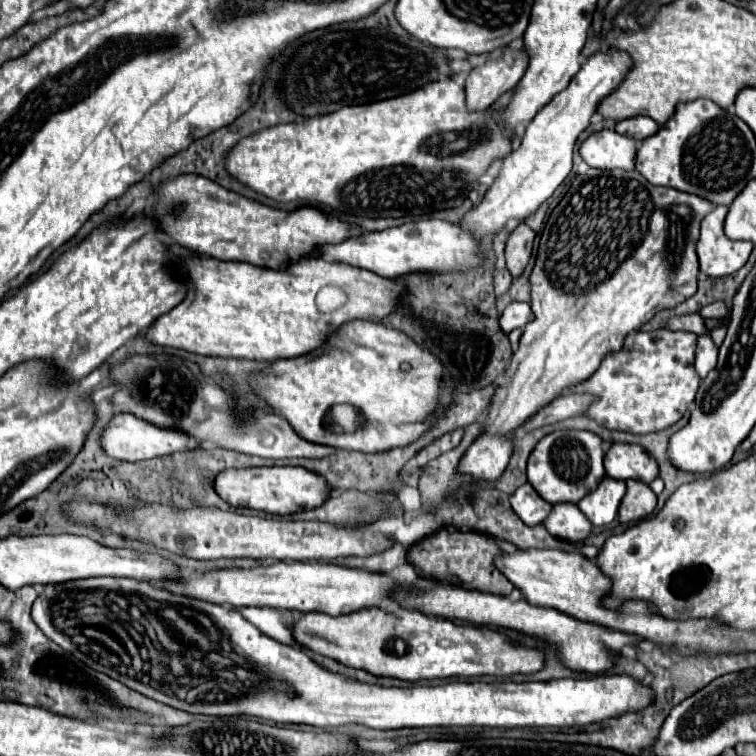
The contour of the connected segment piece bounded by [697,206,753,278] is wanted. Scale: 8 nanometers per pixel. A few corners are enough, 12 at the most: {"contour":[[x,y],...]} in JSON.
{"contour":[[727,206],[701,222],[697,256],[713,278],[737,272],[753,244],[723,232]]}

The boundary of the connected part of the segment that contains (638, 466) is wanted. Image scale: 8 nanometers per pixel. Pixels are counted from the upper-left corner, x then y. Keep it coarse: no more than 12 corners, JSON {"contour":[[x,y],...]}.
{"contour":[[611,444],[605,472],[651,484],[659,466],[643,446]]}

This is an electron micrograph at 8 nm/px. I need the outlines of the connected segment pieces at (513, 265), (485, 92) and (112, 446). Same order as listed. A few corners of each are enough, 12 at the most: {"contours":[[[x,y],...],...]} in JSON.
{"contours":[[[525,224],[511,232],[505,258],[511,276],[523,274],[535,232]],[[503,48],[473,68],[467,108],[485,110],[515,88],[529,64],[525,50]],[[117,414],[101,436],[127,462],[201,448],[181,430]]]}

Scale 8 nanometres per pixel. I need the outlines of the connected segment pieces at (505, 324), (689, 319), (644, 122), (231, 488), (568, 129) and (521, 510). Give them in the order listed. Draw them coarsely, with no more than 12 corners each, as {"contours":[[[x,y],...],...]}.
{"contours":[[[511,302],[501,314],[501,330],[509,334],[533,320],[527,302]],[[699,314],[673,318],[671,330],[689,330],[697,336],[709,334]],[[649,116],[619,120],[615,130],[635,140],[645,140],[659,130]],[[301,466],[225,470],[215,492],[269,514],[319,508],[329,484]],[[589,56],[527,124],[483,202],[481,240],[525,220],[567,178],[577,136],[631,56]],[[531,484],[511,496],[515,514],[527,524],[541,524],[551,504]]]}

